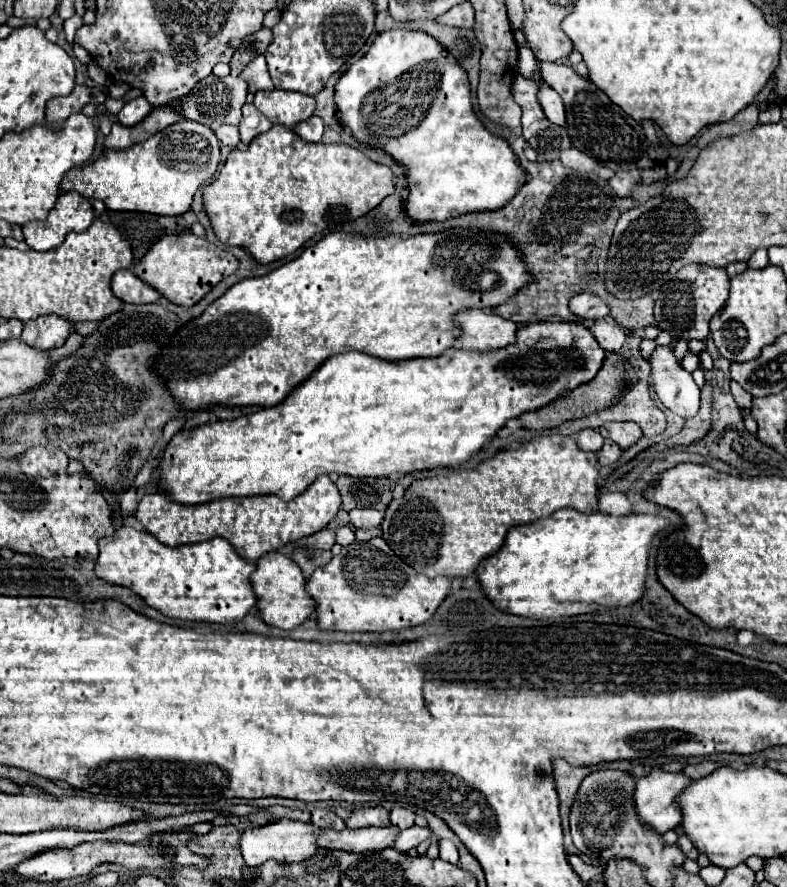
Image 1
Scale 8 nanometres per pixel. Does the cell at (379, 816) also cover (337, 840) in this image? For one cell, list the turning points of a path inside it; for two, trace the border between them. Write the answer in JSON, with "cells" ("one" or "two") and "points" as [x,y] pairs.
{"cells":"two","points":[[346,828],[360,829],[363,827],[372,826],[383,828],[390,827],[390,825]]}

